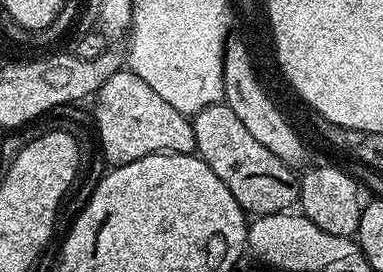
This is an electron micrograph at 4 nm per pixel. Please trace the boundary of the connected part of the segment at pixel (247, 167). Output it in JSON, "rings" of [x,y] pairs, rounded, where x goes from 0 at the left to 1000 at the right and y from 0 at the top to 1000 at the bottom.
{"rings":[[[582,375],[538,390],[514,412],[496,441],[496,500],[512,515],[509,555],[522,585],[590,669],[590,699],[611,713],[621,757],[637,768],[650,798],[692,794],[718,779],[755,776],[783,732],[778,647],[765,621],[752,618],[601,404],[601,390]]]}

